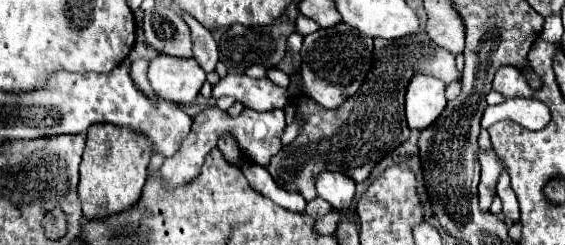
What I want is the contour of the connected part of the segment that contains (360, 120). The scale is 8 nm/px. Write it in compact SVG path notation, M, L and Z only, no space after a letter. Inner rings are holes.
M427 32L397 40L375 38L373 66L361 90L349 98L349 102L343 102L337 110L325 110L305 94L295 100L295 118L301 122L301 130L289 146L283 146L281 152L271 158L267 170L273 180L281 188L301 194L307 202L317 198L315 176L323 170L339 170L357 184L365 182L377 162L409 138L405 108L401 108L401 96L405 94L401 92L407 90L409 78L417 72L435 74L445 84L459 80L453 54L439 48Z

